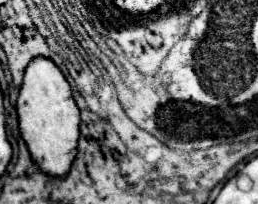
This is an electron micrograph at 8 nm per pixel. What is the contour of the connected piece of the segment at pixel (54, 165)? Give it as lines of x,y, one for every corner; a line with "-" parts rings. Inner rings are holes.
34,58
26,72
16,102
20,136
28,146
34,164
46,176
66,176
76,158
80,136
80,112
72,98
70,84
50,58

